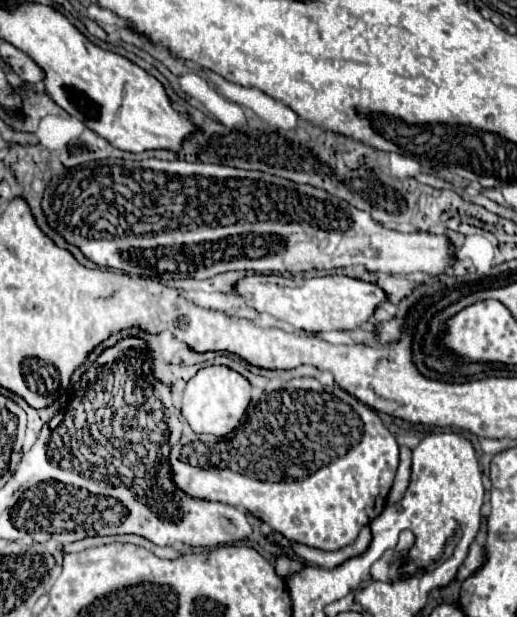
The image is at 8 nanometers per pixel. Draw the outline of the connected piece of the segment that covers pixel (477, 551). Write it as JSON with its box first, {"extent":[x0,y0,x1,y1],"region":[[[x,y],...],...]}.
{"extent":[457,543,485,581],"region":[[[473,543],[473,545],[469,547],[469,553],[467,553],[465,561],[463,561],[463,563],[461,563],[461,567],[459,567],[457,579],[459,579],[459,581],[467,579],[471,573],[475,573],[475,571],[481,567],[481,563],[483,563],[483,561],[485,561],[485,557],[483,557],[483,545]]]}

